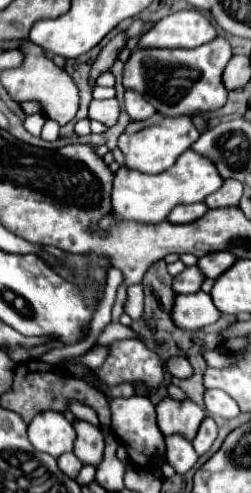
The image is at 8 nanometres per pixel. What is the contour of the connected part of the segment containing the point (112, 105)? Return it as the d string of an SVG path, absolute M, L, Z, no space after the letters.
M116 98L112 100L92 100L90 102L90 110L88 110L88 118L100 120L106 126L114 126L120 114L120 104Z

